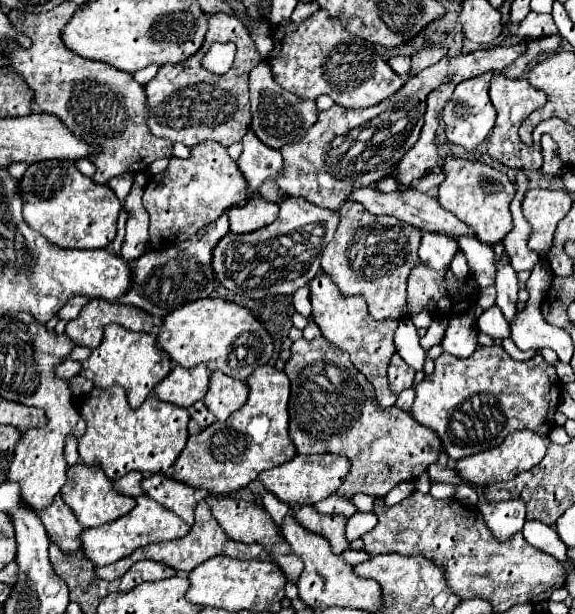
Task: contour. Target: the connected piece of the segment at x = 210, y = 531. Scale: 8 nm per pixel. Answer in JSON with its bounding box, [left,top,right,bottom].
[96,499,262,581]

